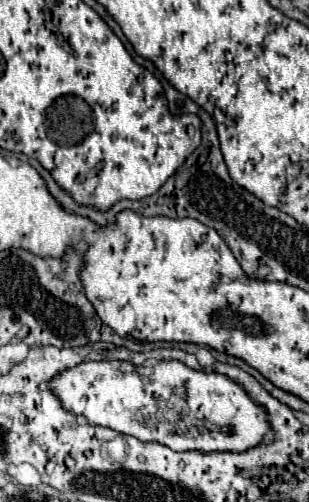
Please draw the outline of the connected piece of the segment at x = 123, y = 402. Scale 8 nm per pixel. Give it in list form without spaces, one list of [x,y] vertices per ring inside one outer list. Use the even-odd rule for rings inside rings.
[[[88,360],[58,372],[48,388],[64,410],[84,416],[92,426],[106,426],[142,442],[160,442],[178,452],[244,452],[260,444],[270,430],[264,410],[248,398],[244,388],[222,374],[198,372],[178,360],[140,366]]]

